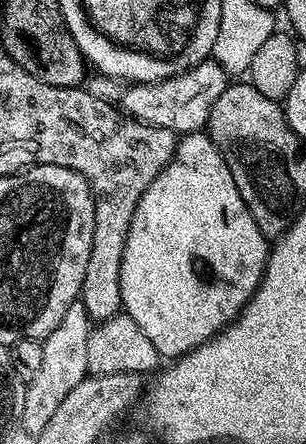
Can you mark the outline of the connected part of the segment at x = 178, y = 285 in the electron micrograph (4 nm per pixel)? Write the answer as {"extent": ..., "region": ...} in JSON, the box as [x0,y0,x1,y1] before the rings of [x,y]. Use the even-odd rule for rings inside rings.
{"extent":[121,130,270,361],"region":[[[204,130],[190,131],[180,136],[177,144],[177,153],[173,160],[151,181],[147,193],[139,201],[135,209],[135,217],[131,219],[131,229],[127,235],[127,245],[123,251],[123,265],[121,266],[121,306],[124,314],[130,315],[147,333],[151,340],[151,345],[166,360],[172,361],[188,351],[194,351],[199,345],[203,345],[212,335],[217,335],[228,323],[240,315],[243,308],[249,304],[251,297],[257,292],[257,286],[261,283],[261,278],[265,272],[265,262],[269,260],[270,244],[267,242],[264,233],[259,229],[255,217],[247,209],[243,197],[239,193],[239,185],[231,173],[231,169],[225,160],[225,154],[213,144],[213,139]]]}

